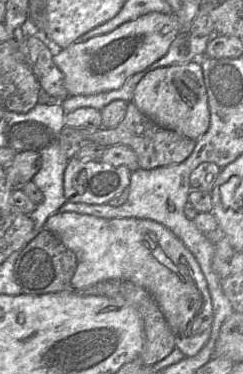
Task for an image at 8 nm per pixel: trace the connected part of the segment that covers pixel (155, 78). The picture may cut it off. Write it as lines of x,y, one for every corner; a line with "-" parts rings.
201,58
148,72
135,86
132,101
153,122
188,139
198,140
209,128
209,108

